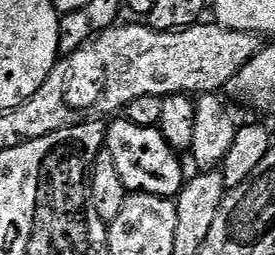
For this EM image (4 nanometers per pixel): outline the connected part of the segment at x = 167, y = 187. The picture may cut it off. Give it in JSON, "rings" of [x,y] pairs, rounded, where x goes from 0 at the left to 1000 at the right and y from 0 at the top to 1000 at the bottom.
{"rings":[[[433,471],[393,510],[385,584],[415,612],[415,659],[429,659],[429,690],[444,690],[455,749],[516,761],[571,761],[578,776],[636,780],[669,733],[676,678],[655,639],[658,608],[589,533],[564,494],[505,494],[462,471]]]}

